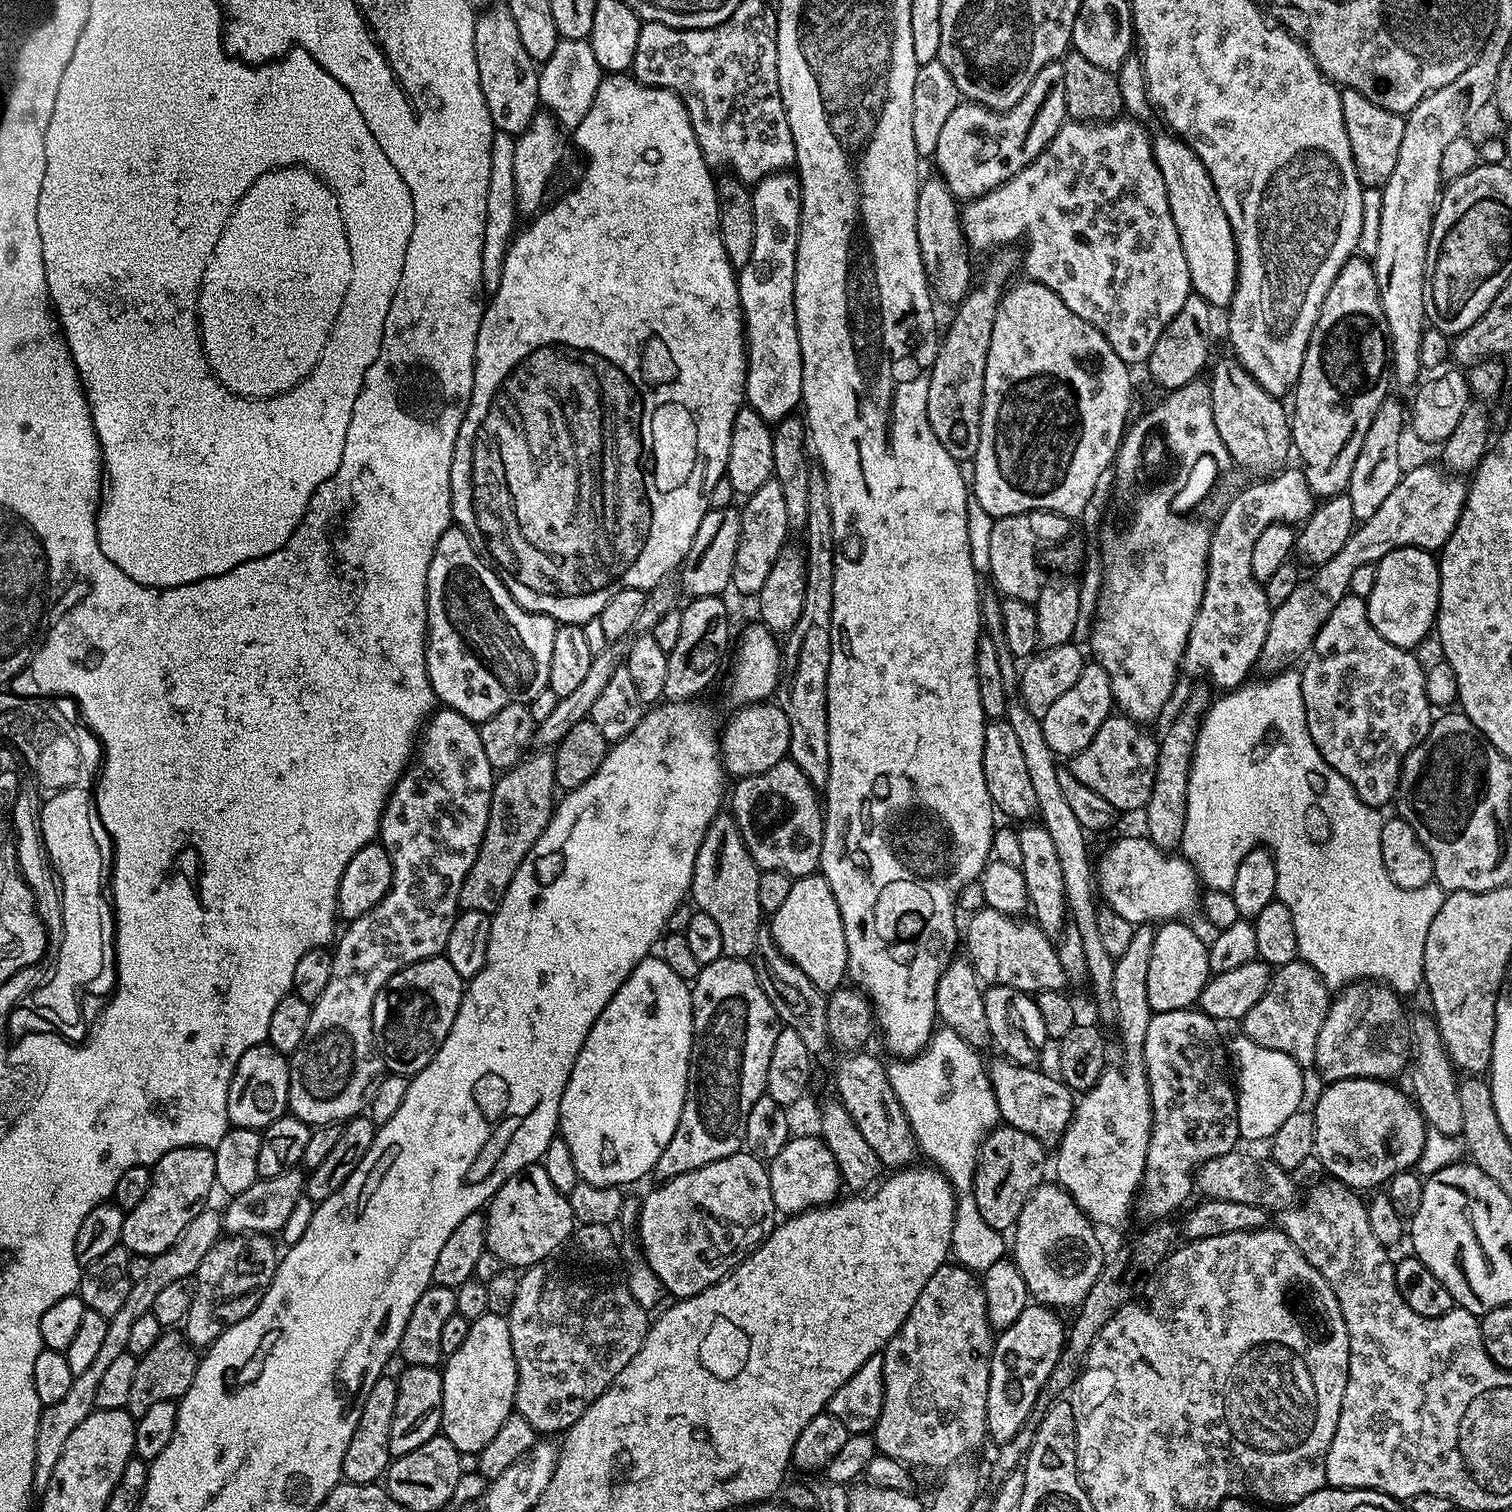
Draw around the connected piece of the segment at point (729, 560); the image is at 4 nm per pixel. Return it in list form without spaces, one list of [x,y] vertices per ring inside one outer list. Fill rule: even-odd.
[[[735,507],[708,509],[708,513],[698,522],[698,534],[690,542],[690,550],[684,556],[684,563],[678,569],[679,587],[689,593],[689,597],[718,596],[729,591],[734,570],[734,558],[738,554],[740,541],[740,512]]]

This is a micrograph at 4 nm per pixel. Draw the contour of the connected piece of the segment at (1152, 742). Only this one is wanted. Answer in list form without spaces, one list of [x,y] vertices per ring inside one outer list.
[[[1126,715],[1108,716],[1098,729],[1098,734],[1094,734],[1090,746],[1071,757],[1066,764],[1082,786],[1090,786],[1094,794],[1106,798],[1106,802],[1110,802],[1110,806],[1114,806],[1120,814],[1146,807],[1154,790],[1160,741],[1144,728],[1147,727],[1143,723],[1131,720]]]

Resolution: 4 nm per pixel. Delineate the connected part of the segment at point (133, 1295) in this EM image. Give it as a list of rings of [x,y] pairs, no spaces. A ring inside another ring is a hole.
[[[212,1206],[205,1207],[204,1211],[190,1221],[190,1226],[182,1230],[182,1234],[164,1252],[159,1252],[152,1257],[150,1270],[142,1278],[132,1282],[130,1294],[126,1294],[126,1302],[122,1302],[122,1307],[118,1309],[118,1314],[110,1317],[106,1338],[102,1342],[102,1347],[98,1358],[82,1374],[72,1377],[72,1385],[66,1398],[61,1398],[59,1402],[43,1405],[40,1413],[40,1421],[36,1427],[36,1445],[32,1453],[34,1454],[34,1478],[32,1487],[37,1493],[44,1493],[48,1488],[50,1478],[54,1474],[54,1466],[58,1466],[58,1458],[62,1458],[62,1450],[66,1447],[66,1442],[70,1439],[70,1434],[74,1434],[74,1429],[82,1423],[82,1418],[86,1418],[96,1408],[96,1395],[98,1394],[98,1382],[102,1379],[102,1374],[110,1367],[110,1362],[118,1358],[118,1354],[126,1351],[130,1330],[134,1327],[134,1322],[138,1318],[149,1315],[154,1306],[154,1298],[158,1298],[158,1293],[170,1282],[178,1282],[195,1277],[198,1266],[210,1250],[217,1247],[216,1240],[222,1233],[222,1216],[219,1211],[215,1212]]]

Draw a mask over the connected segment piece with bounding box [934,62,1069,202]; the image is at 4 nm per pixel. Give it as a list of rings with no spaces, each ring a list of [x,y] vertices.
[[[1060,62],[1047,64],[1042,70],[1038,70],[1038,78],[1030,82],[1030,90],[1022,94],[1022,98],[1016,106],[1010,106],[1005,112],[993,112],[991,108],[984,108],[980,104],[961,102],[946,118],[938,137],[938,146],[934,163],[935,171],[941,180],[946,182],[949,190],[956,195],[957,201],[967,202],[977,200],[982,194],[1002,186],[1014,174],[1018,174],[1038,154],[1046,150],[1046,146],[1058,134],[1058,130],[1069,119],[1068,107],[1066,106],[1066,74],[1064,65]]]

